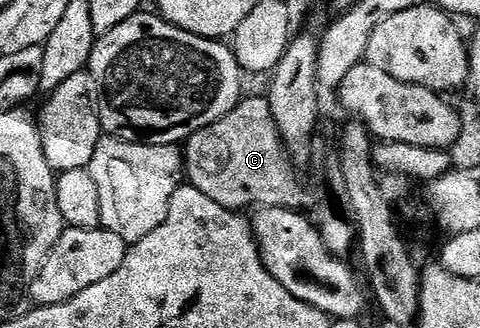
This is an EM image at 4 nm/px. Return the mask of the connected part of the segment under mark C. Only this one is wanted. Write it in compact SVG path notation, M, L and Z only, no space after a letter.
M242 96L236 107L227 111L227 115L223 115L218 121L207 127L195 131L195 135L191 135L188 141L184 142L183 156L185 158L184 176L187 178L188 184L203 191L203 195L207 195L207 199L215 199L215 203L219 203L219 207L224 209L245 211L241 209L283 207L296 211L309 211L309 208L317 201L316 195L301 185L291 169L293 165L284 141L281 140L281 134L275 127L268 96Z

